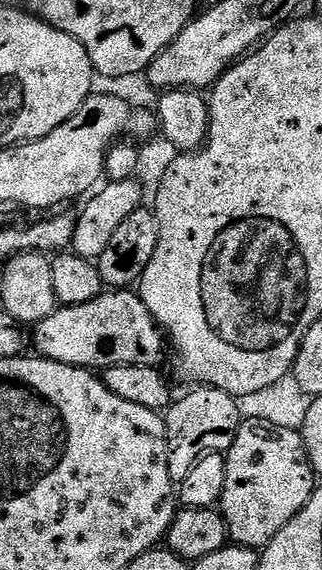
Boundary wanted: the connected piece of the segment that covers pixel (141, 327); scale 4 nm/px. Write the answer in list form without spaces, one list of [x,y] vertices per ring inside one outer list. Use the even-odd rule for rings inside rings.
[[[107,290],[93,302],[81,302],[77,306],[56,307],[49,318],[39,321],[33,332],[33,348],[44,360],[56,360],[62,364],[72,364],[78,368],[102,370],[113,366],[149,366],[159,368],[159,359],[165,348],[165,333],[153,314],[145,306],[138,294],[131,290]]]

